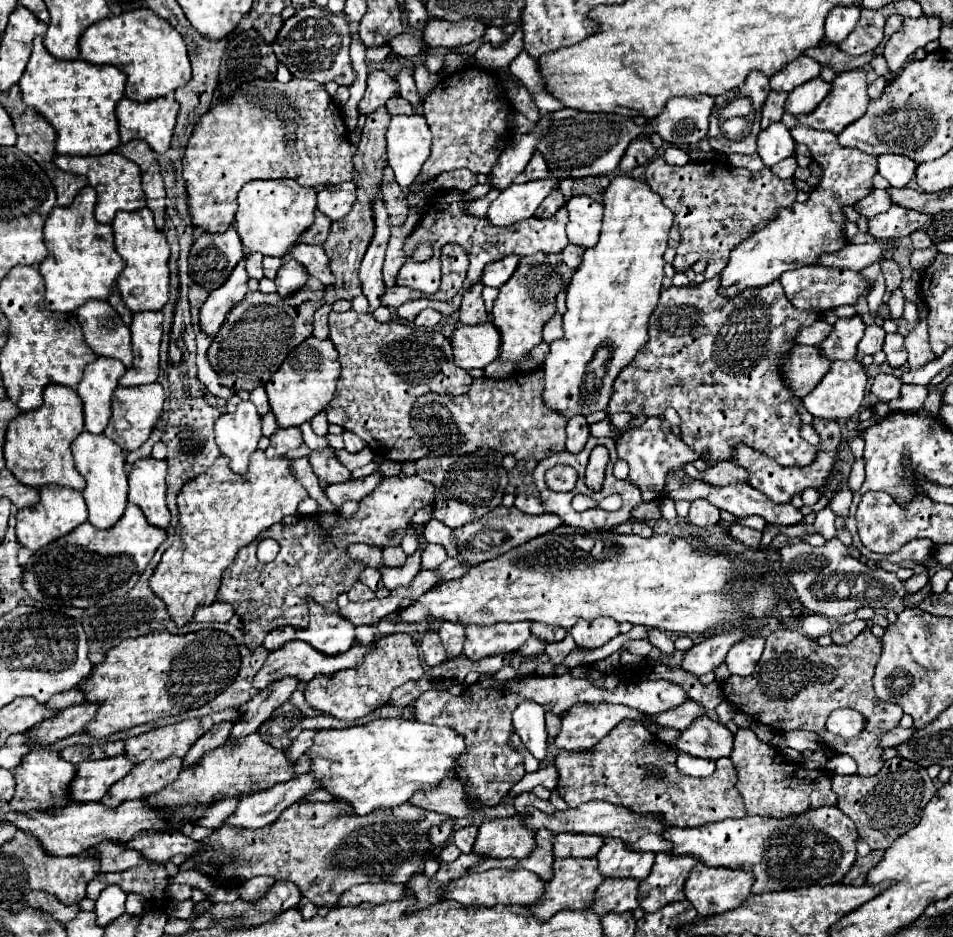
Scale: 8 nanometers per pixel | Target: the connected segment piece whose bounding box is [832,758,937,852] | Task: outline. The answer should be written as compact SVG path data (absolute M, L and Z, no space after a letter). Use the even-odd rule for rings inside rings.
M903 758L901 764L897 760L887 760L875 776L867 778L861 778L857 774L835 774L832 776L832 788L839 798L837 808L853 820L859 838L865 840L871 846L871 850L883 852L895 842L895 838L899 838L919 822L921 810L937 792L933 780L927 776L927 770Z

